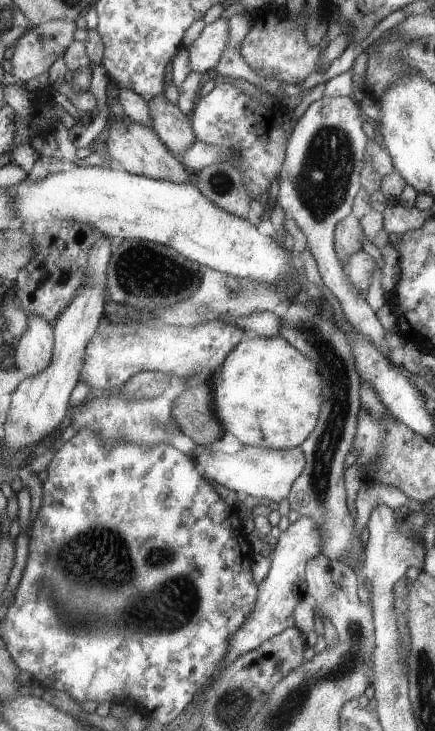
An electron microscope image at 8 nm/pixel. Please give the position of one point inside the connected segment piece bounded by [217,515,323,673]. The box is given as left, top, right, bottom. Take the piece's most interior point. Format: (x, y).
(282, 590)

